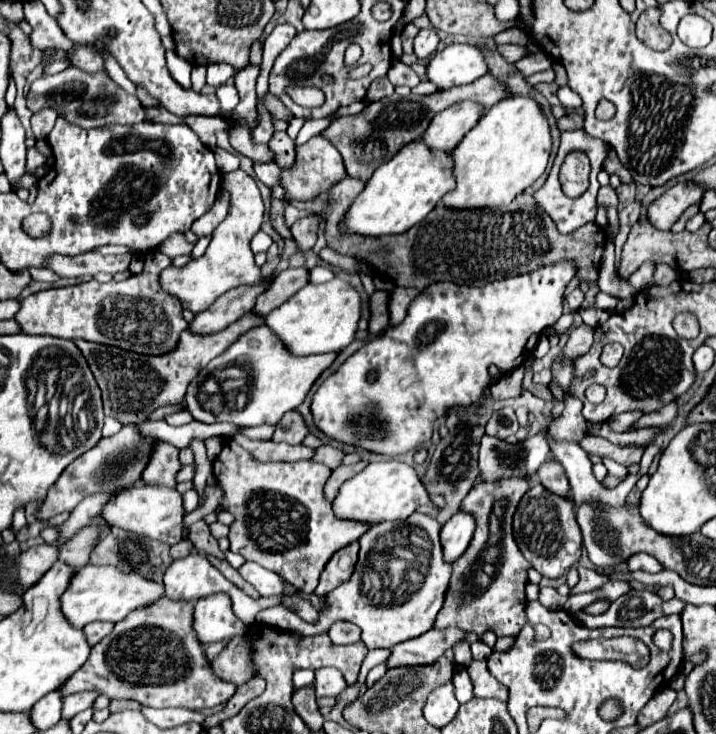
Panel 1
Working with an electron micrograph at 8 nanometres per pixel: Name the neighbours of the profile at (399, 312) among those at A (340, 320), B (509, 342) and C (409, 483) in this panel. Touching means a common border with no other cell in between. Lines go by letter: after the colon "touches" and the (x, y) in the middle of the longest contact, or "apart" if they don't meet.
A: apart
B: touches (407, 310)
C: apart

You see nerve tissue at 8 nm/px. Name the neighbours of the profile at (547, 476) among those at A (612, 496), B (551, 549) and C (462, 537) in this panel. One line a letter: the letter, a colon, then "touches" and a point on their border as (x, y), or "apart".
A: touches (565, 474)
B: touches (551, 491)
C: apart

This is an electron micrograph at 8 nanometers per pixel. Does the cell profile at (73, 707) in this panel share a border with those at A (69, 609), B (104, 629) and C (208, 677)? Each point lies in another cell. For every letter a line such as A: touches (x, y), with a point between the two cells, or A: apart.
A: apart
B: apart
C: touches (84, 691)

